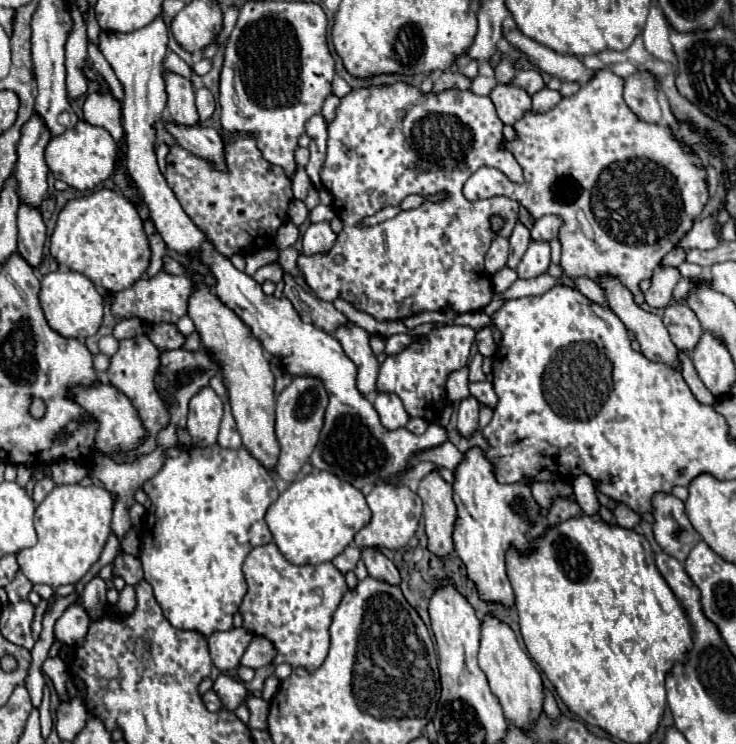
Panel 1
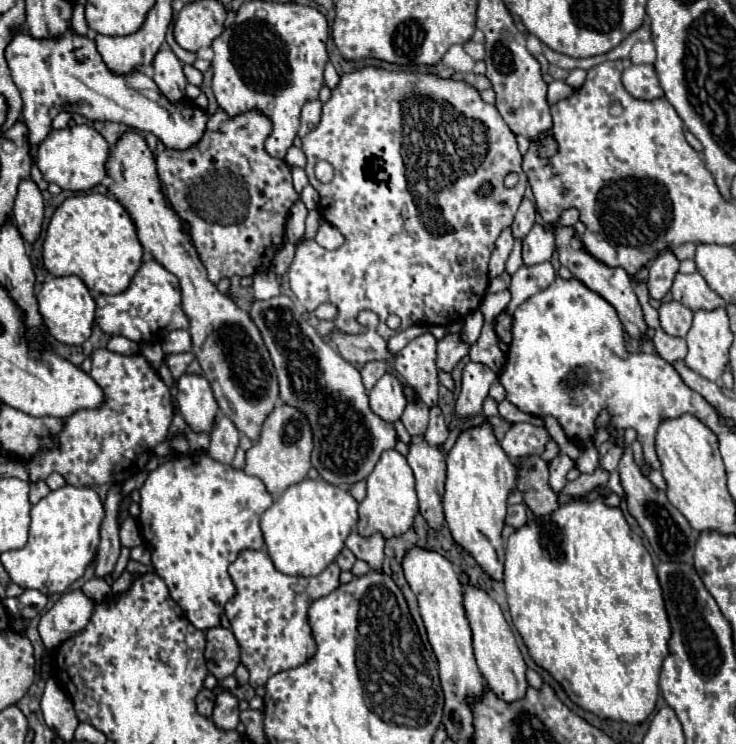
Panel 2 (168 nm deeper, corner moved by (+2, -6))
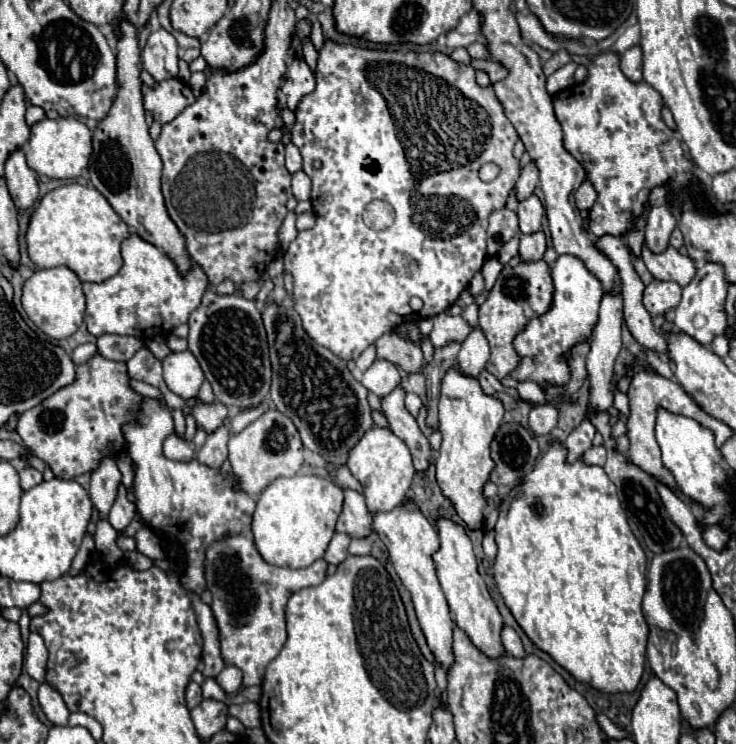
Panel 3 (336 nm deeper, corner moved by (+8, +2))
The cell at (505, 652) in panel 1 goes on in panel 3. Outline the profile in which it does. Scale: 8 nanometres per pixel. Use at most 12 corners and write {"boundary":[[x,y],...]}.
{"boundary":[[439,516],[433,564],[451,618],[501,654],[503,618],[463,526]]}

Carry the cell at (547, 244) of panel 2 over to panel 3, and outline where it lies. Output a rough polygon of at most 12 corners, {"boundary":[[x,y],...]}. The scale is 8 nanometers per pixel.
{"boundary":[[535,194],[519,202],[521,232],[541,228],[543,204]]}

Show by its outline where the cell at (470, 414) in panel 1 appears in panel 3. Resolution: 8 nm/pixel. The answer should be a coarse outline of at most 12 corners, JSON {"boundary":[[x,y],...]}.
{"boundary":[[473,328],[461,344],[457,364],[479,376],[489,360],[489,342]]}

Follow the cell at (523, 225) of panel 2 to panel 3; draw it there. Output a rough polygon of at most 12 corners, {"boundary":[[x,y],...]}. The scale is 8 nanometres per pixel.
{"boundary":[[531,160],[521,168],[517,198],[527,198],[539,184],[539,170]]}

